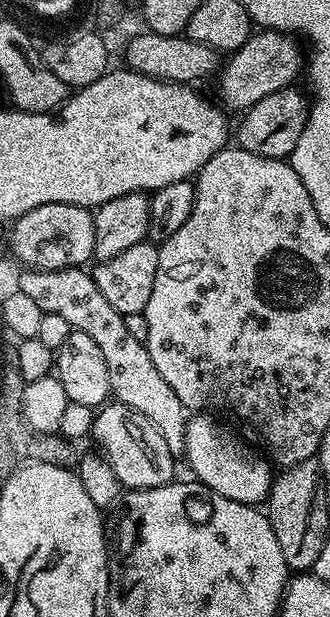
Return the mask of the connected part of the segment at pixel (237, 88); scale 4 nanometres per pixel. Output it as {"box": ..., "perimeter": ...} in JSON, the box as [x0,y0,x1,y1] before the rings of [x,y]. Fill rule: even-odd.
{"box":[218,30,306,113],"perimeter":[[[257,30],[238,50],[231,52],[223,60],[218,72],[219,102],[229,112],[243,113],[250,105],[262,101],[262,97],[267,97],[283,87],[293,86],[306,67],[306,51],[302,43],[300,48],[300,43],[297,36],[285,35],[282,31]]]}

